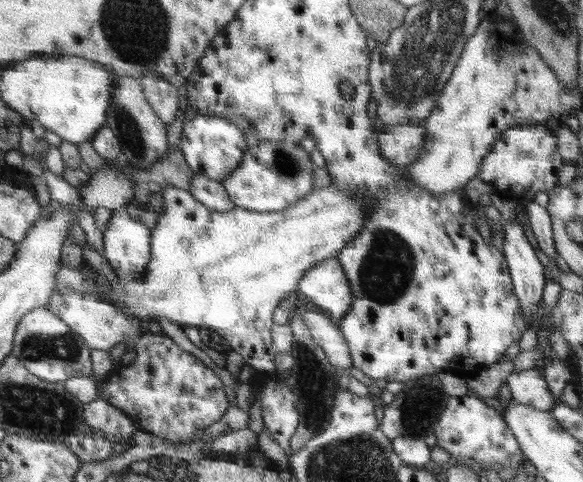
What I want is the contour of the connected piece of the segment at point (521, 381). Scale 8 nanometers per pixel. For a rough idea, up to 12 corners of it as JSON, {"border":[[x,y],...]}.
{"border":[[539,369],[513,371],[517,403],[549,412],[559,404]]}

